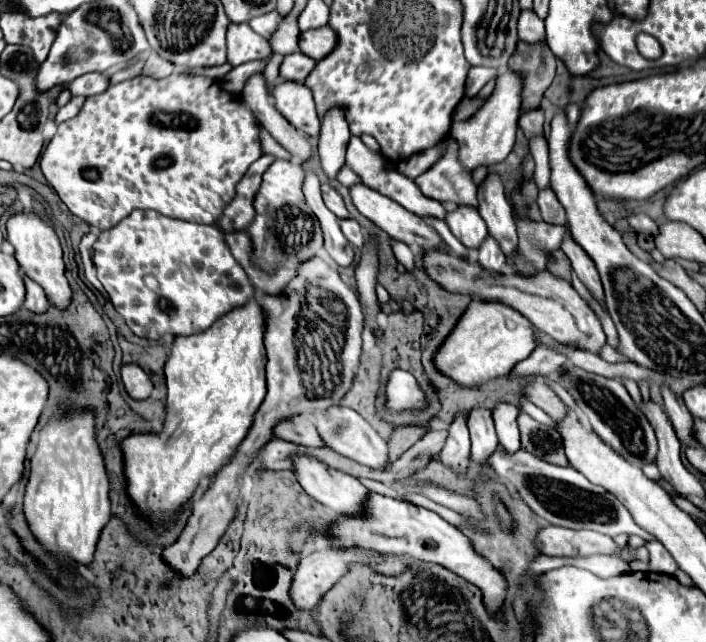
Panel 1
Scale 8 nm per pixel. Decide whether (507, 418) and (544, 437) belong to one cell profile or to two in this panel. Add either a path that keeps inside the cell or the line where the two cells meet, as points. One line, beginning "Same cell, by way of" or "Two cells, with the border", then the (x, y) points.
Two cells, with the border (520, 413), (518, 415), (517, 422), (519, 423), (519, 428), (521, 431), (522, 449)

